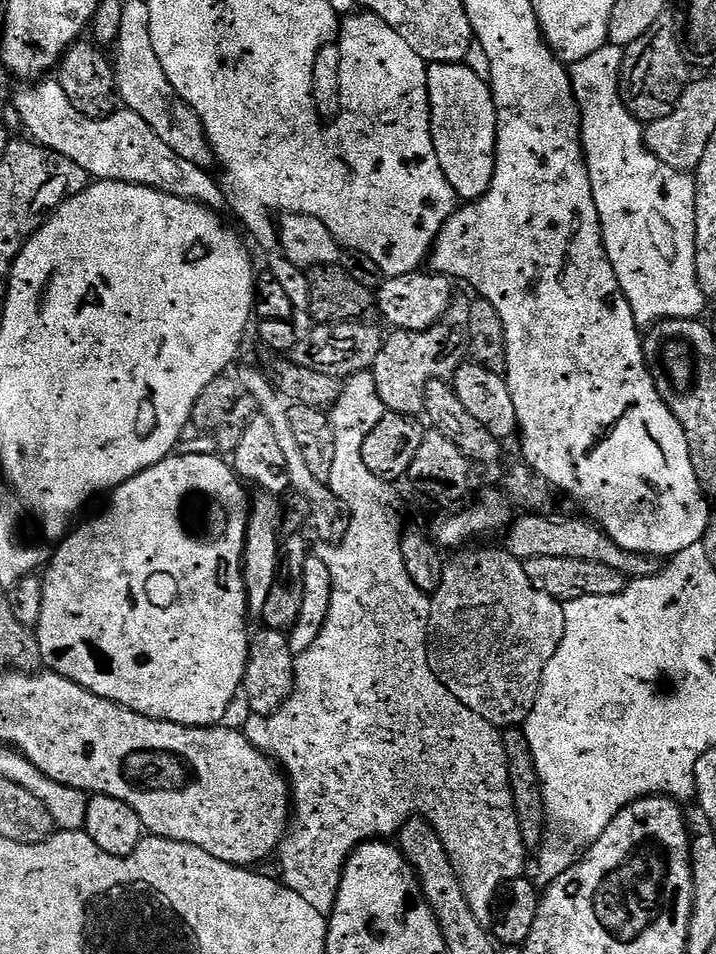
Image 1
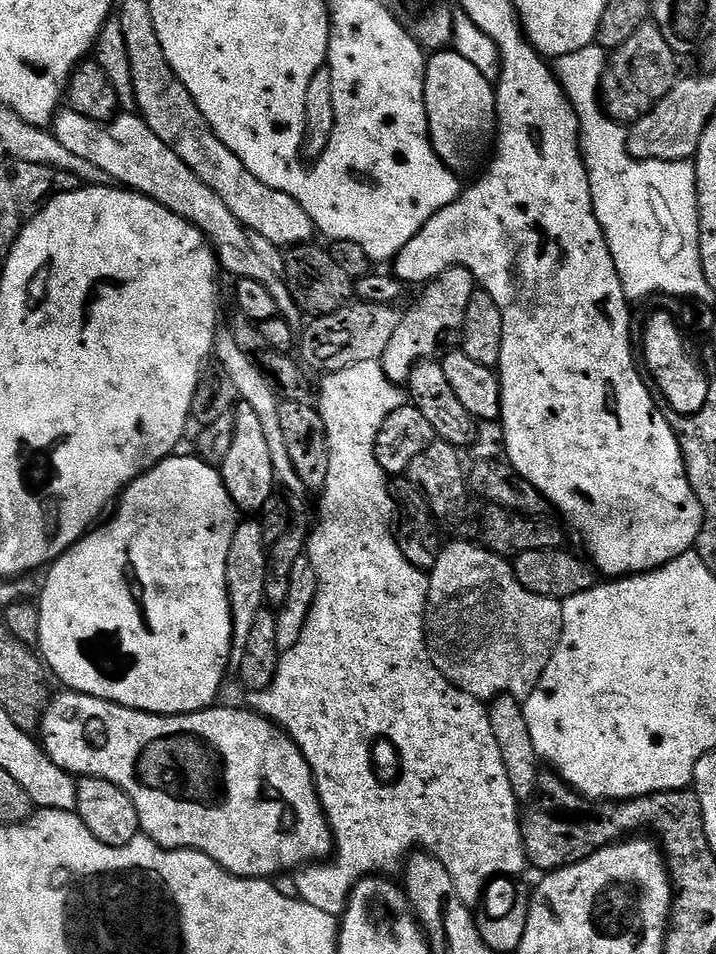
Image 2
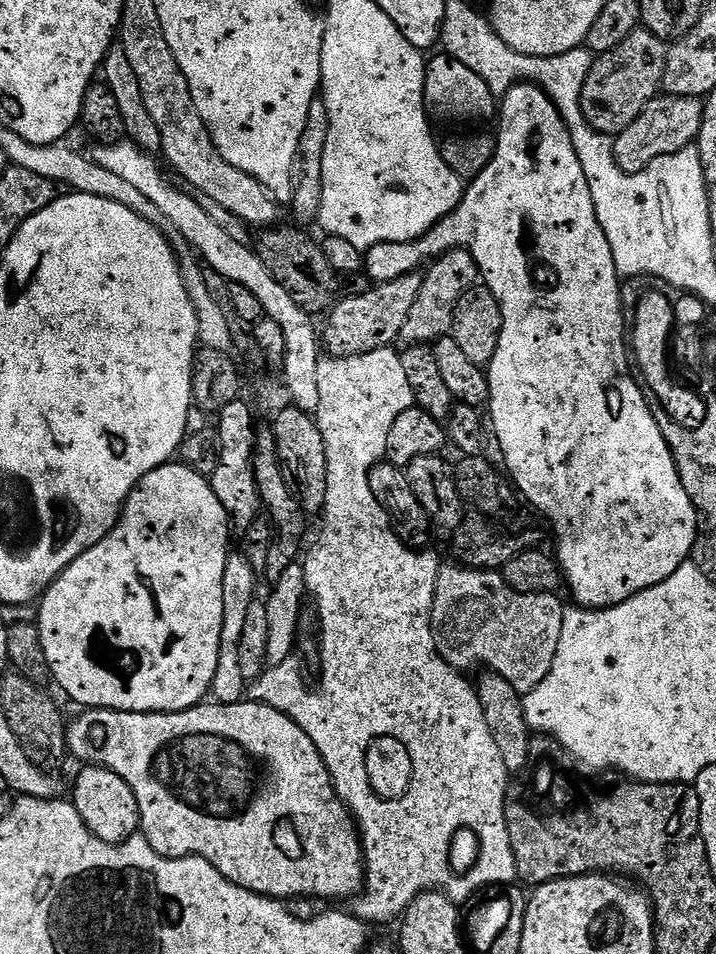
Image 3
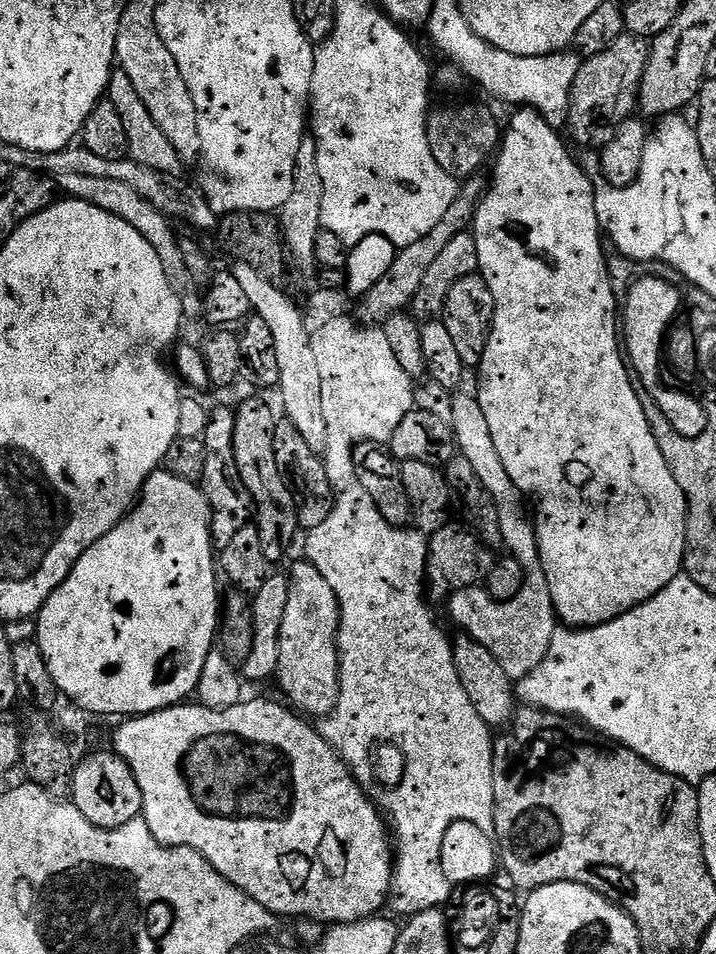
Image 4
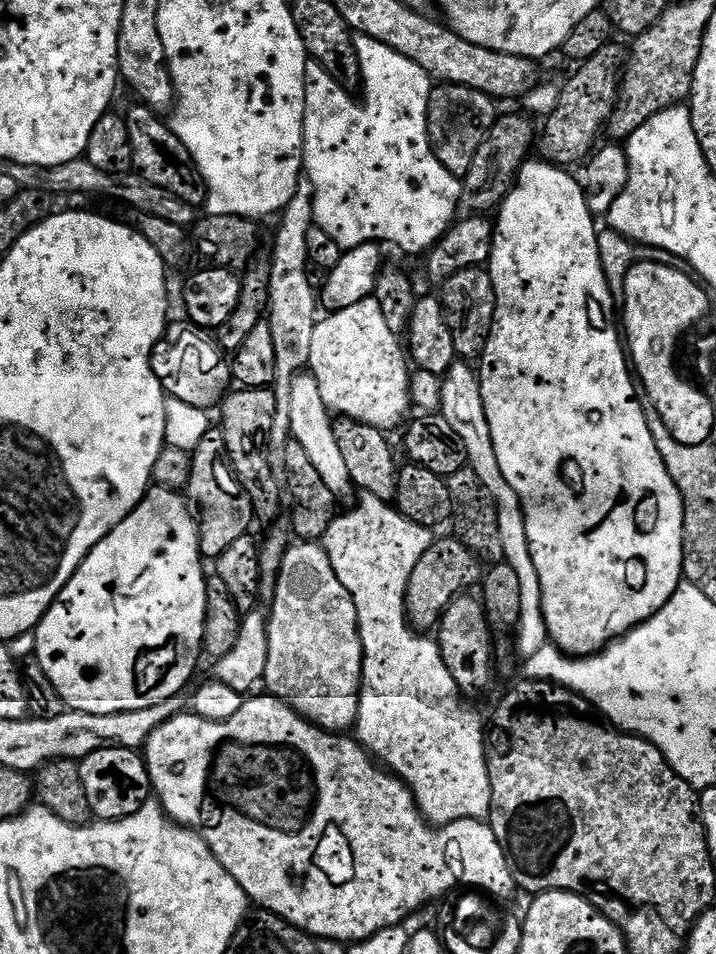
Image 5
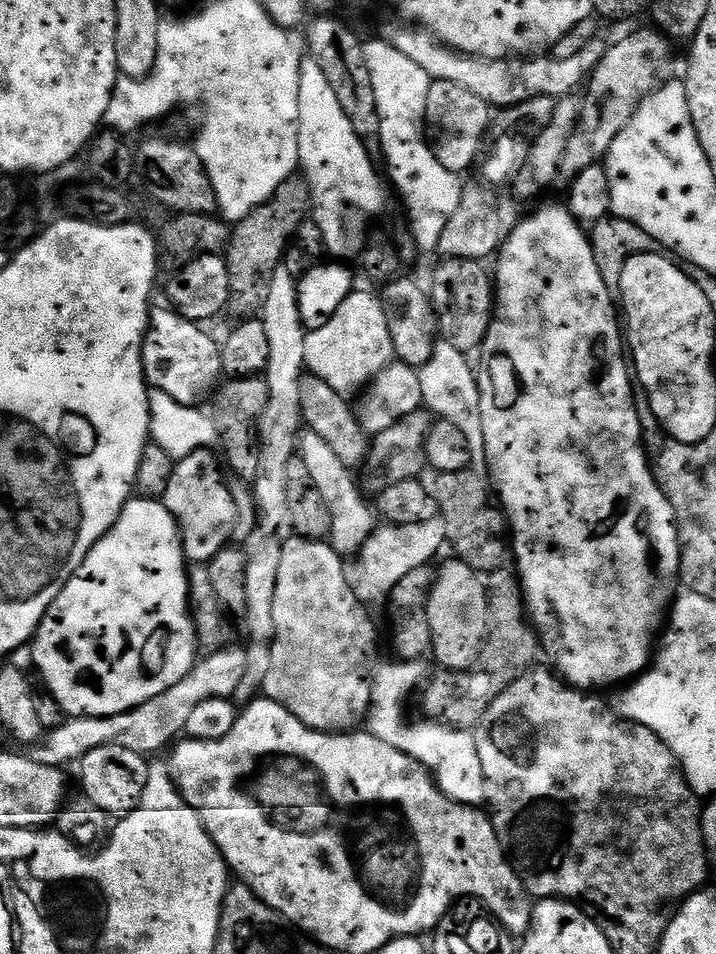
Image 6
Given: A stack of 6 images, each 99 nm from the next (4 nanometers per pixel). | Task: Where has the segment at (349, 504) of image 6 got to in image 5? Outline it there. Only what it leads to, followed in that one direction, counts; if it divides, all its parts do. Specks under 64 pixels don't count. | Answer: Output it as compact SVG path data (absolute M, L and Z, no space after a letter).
M301 374L294 378L290 386L290 426L292 427L292 439L306 450L310 462L314 462L322 482L330 486L330 490L338 498L344 498L354 492L354 485L346 470L346 462L342 459L342 453L338 447L338 438L334 438L333 413L328 411L326 402L322 402L322 393L318 390L318 382L310 374Z

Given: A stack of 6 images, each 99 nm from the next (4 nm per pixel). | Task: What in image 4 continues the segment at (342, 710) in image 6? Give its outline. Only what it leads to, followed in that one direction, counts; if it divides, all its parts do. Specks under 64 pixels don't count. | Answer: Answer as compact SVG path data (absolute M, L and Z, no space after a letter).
M307 559L300 561L286 572L290 582L290 599L286 601L286 614L282 614L282 630L278 634L278 670L274 677L275 683L284 687L283 699L291 704L297 713L305 717L323 718L334 710L340 693L340 655L336 639L340 629L340 607L334 590L330 590L330 582L318 574L313 564Z

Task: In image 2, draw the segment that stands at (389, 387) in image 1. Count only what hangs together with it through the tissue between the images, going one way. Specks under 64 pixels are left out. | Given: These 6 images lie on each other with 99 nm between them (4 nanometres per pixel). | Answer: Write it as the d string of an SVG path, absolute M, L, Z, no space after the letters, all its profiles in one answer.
M468 268L442 270L442 274L438 274L419 289L420 297L413 302L409 312L405 311L401 315L398 330L391 335L384 355L379 360L390 382L407 385L412 367L416 363L435 361L461 343L466 306L470 306L470 298L477 290L477 282Z

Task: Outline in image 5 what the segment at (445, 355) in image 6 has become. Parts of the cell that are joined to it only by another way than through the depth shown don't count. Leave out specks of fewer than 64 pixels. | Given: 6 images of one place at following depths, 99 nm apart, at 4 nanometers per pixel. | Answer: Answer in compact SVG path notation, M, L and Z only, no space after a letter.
M468 362L453 364L448 375L443 377L441 386L441 404L439 415L454 426L458 438L466 445L466 452L470 457L470 466L478 474L478 482L486 490L486 494L497 504L504 498L504 492L510 487L510 482L502 478L502 469L498 467L498 454L494 454L494 438L490 438L490 422L486 422L486 406L482 402L482 390L480 389L480 377Z

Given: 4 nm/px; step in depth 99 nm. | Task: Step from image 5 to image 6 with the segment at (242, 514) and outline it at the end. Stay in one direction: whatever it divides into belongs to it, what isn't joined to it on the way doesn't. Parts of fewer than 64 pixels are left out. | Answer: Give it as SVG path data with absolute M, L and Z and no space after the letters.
M199 448L179 457L173 463L170 486L166 486L166 494L162 498L162 503L166 510L170 510L178 526L184 558L189 565L207 565L214 554L229 547L231 540L228 539L231 538L232 531L236 528L236 519L240 516L236 509L236 496L224 477L225 465L221 457L216 457L214 453L212 448Z

